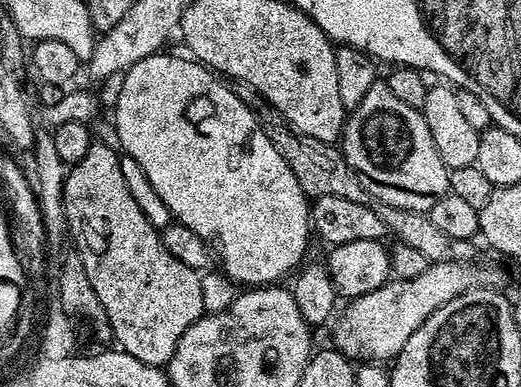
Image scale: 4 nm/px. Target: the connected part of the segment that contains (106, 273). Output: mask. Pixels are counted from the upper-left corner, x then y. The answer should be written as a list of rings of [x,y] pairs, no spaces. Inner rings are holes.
[[[93,142],[85,156],[67,169],[64,178],[64,217],[68,220],[67,235],[72,236],[74,251],[81,256],[86,268],[86,275],[102,304],[102,310],[112,327],[112,334],[123,351],[129,352],[138,362],[167,365],[168,359],[178,346],[178,338],[190,330],[194,321],[205,315],[202,306],[201,273],[197,269],[186,266],[186,262],[178,262],[170,250],[166,250],[164,237],[150,222],[146,222],[146,214],[126,186],[126,178],[122,178],[120,165],[121,153],[113,145]]]

